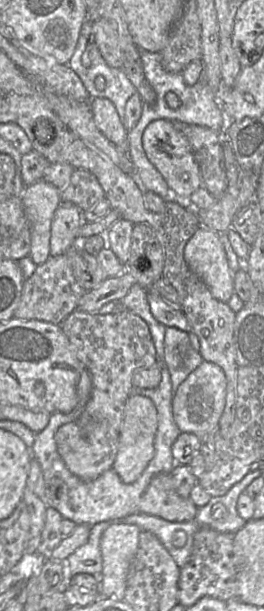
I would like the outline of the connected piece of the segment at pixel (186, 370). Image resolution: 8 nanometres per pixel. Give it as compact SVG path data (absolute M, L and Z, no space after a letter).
M166 327L164 353L174 397L179 385L202 363L203 358L192 347L189 334L175 327Z

